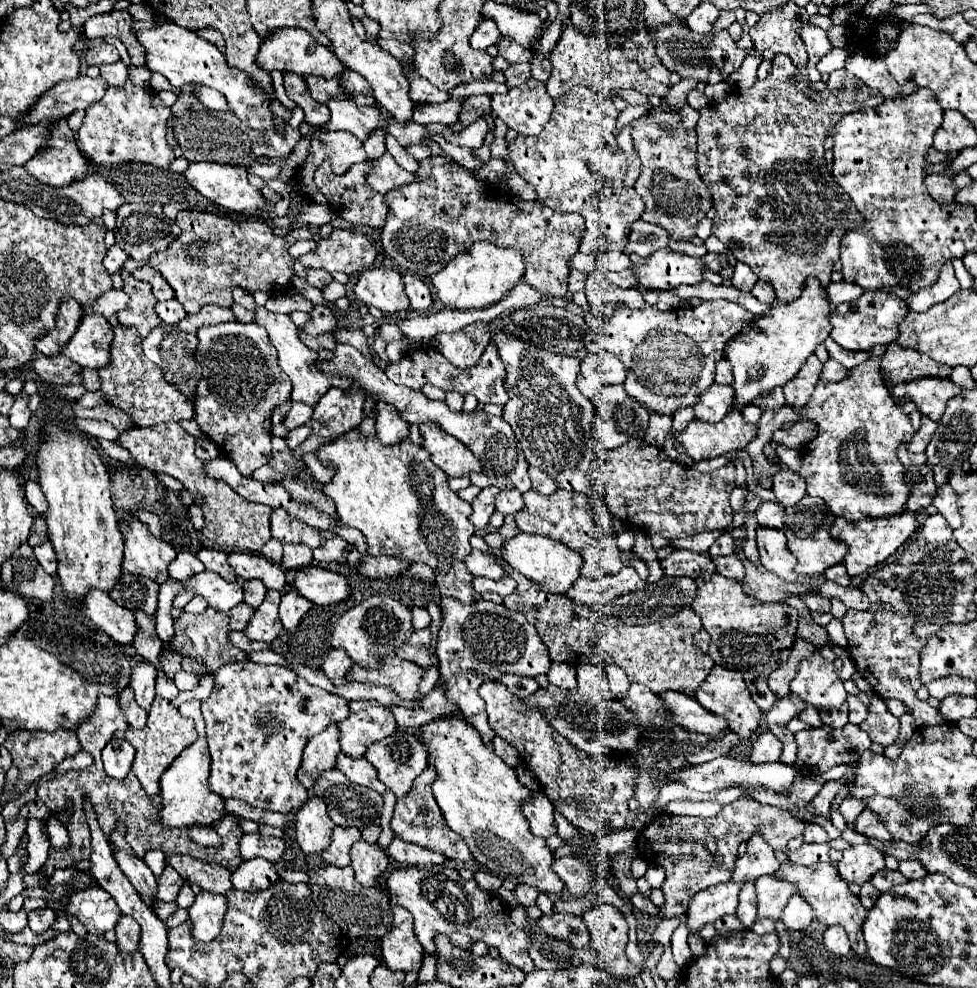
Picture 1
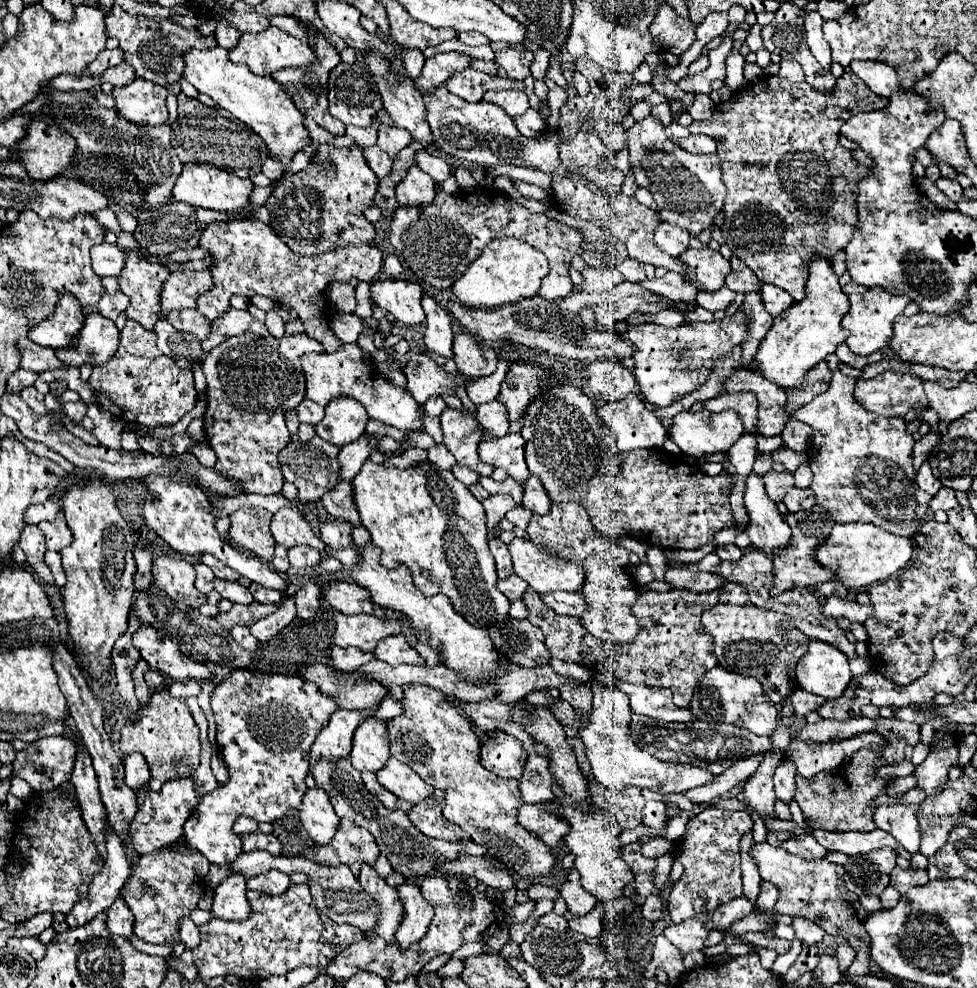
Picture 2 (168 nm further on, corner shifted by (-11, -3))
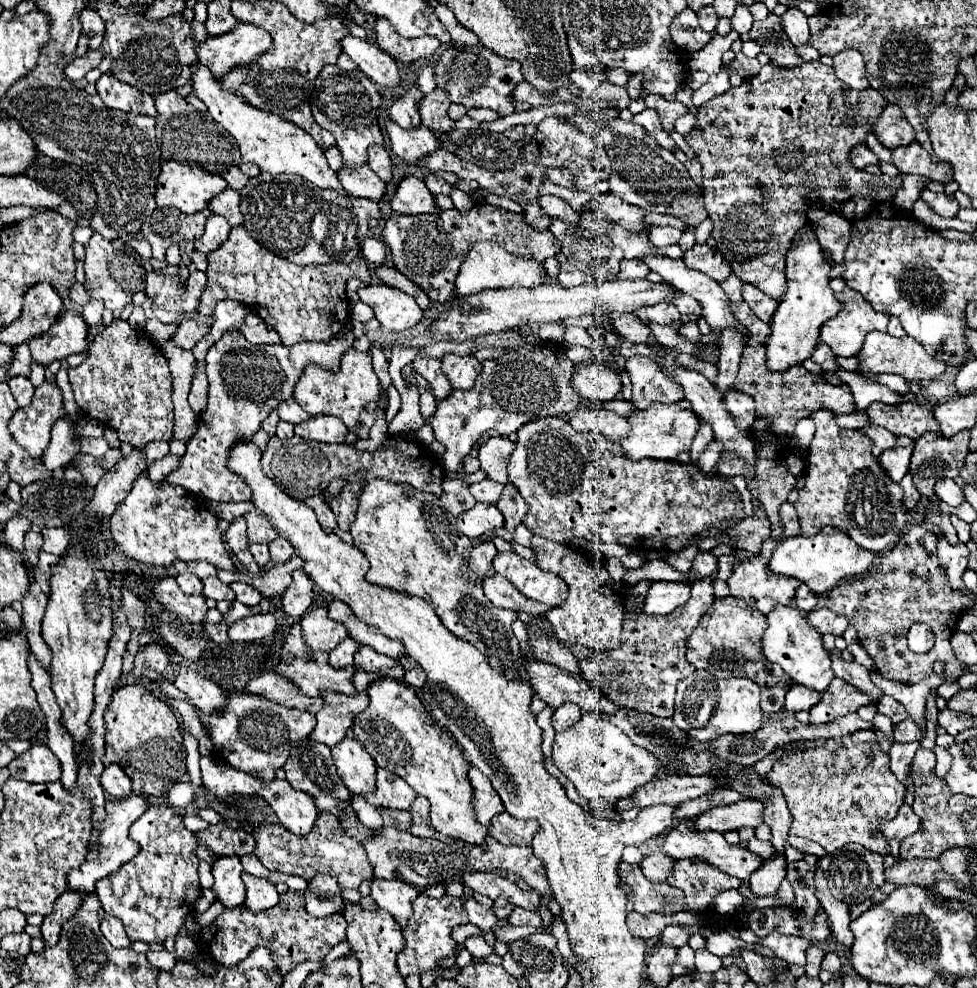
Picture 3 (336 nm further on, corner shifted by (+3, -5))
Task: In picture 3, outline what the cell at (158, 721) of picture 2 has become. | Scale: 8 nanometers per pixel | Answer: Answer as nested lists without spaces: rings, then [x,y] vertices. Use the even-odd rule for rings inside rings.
[[[143,684],[121,686],[113,692],[109,710],[105,712],[105,764],[117,762],[133,780],[133,792],[145,796],[161,796],[171,784],[185,776],[185,748],[179,734],[179,722],[171,708],[153,696]]]

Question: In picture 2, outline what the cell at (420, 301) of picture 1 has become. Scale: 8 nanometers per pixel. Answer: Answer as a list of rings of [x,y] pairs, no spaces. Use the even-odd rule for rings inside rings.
[[[423,296],[423,310],[427,314],[427,334],[425,334],[427,350],[443,358],[453,358],[451,350],[453,332],[451,332],[449,314],[435,302],[433,296]]]

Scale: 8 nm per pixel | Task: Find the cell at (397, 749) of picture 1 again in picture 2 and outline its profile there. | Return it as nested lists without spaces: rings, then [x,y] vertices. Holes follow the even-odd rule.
[[[389,758],[387,764],[377,772],[377,780],[383,788],[393,792],[397,798],[407,800],[411,804],[417,804],[425,800],[433,788],[425,784],[417,772],[413,772],[407,764],[399,762],[397,758]]]

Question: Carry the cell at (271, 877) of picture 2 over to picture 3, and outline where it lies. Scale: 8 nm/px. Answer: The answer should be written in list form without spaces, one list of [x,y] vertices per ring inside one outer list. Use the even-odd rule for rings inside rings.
[[[243,872],[243,882],[247,888],[247,896],[245,896],[245,906],[251,912],[261,912],[261,910],[269,910],[271,906],[277,906],[279,902],[279,894],[273,882],[265,880],[265,878],[257,878],[253,874]]]

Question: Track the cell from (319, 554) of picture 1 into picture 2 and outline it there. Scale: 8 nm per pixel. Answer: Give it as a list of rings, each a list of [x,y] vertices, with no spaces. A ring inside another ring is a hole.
[[[327,518],[321,524],[321,538],[331,548],[347,548],[351,544],[353,526],[343,518]]]

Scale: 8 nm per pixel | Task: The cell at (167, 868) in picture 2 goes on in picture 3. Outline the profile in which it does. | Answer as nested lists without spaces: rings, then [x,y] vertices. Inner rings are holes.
[[[165,804],[151,806],[141,818],[137,818],[133,822],[129,834],[131,834],[133,840],[139,842],[141,852],[131,862],[125,862],[113,874],[101,878],[101,882],[97,882],[95,894],[99,896],[99,900],[103,904],[103,910],[107,914],[117,916],[123,922],[125,932],[127,932],[131,942],[141,940],[141,942],[147,942],[147,944],[153,944],[153,942],[163,944],[165,938],[175,938],[179,934],[179,930],[183,928],[185,916],[189,916],[193,912],[193,902],[201,892],[199,878],[197,878],[199,858],[195,856],[197,840],[195,840],[195,834],[189,832],[183,826],[181,818]]]

